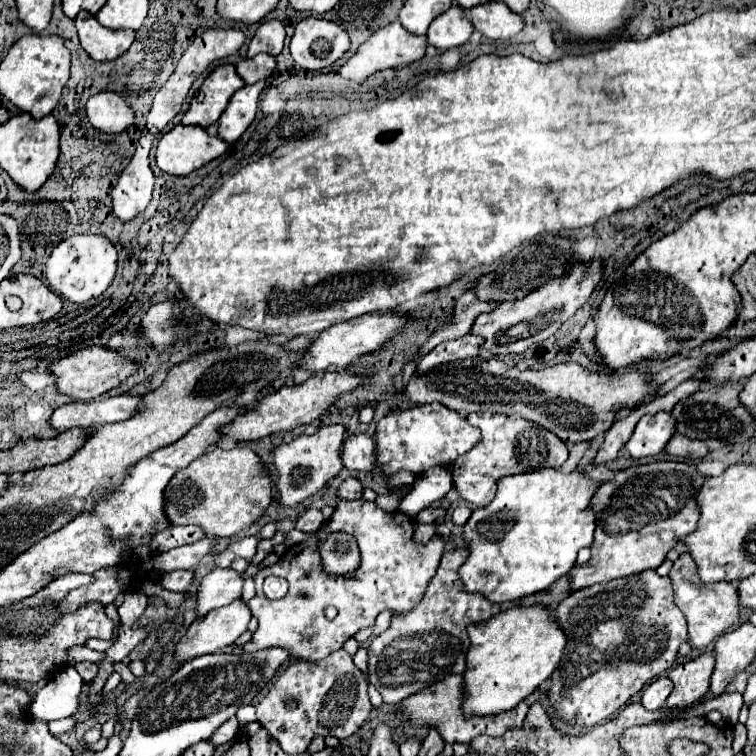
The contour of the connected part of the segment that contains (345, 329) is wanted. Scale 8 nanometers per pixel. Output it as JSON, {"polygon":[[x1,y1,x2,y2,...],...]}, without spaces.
{"polygon":[[374,313,374,315,362,315,358,319,350,319,346,323,328,327,304,351,302,359,296,363,296,367,292,371,304,371,306,375,314,375,314,373,324,373,330,367,346,367,348,363,356,361,364,353,372,353,378,347,382,347,404,323,406,323,404,317,394,317,390,313]]}

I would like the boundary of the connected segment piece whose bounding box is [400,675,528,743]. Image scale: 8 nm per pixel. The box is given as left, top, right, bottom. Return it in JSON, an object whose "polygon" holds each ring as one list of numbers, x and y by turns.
{"polygon":[[448,675,446,679,438,681,436,685,426,687,424,691,412,695,410,699,404,699,400,709,406,715,410,715,412,723,416,727,422,727,422,725,436,727,446,743,470,743,478,735,492,735,492,737,504,735,510,727,522,727,524,717,528,713,528,703,522,701,522,703,518,703,518,707,514,707,510,711,502,711,498,715,484,715,484,717,464,719,466,715,462,711,462,701,464,701,464,677,462,675]]}

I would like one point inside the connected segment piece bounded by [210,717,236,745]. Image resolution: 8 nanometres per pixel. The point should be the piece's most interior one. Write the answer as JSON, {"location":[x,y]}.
{"location":[225,734]}

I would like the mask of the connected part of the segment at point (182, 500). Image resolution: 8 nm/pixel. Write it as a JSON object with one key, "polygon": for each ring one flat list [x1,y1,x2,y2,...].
{"polygon":[[216,447,214,451,192,461,186,469,178,471,164,489,164,511,170,525,172,527,198,525,208,537,232,537,238,531,250,527,254,521,258,521,264,515,270,501,272,501,272,479,264,471,260,457,248,447,234,447,228,451]]}

